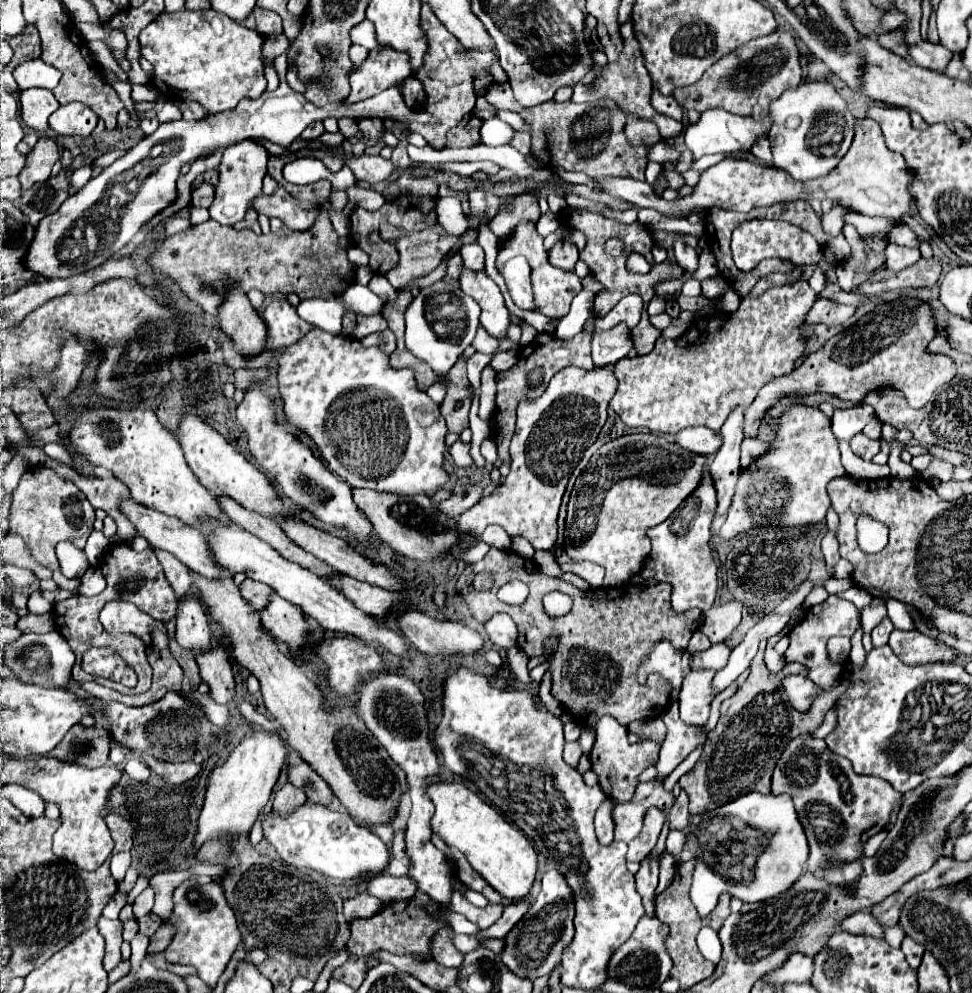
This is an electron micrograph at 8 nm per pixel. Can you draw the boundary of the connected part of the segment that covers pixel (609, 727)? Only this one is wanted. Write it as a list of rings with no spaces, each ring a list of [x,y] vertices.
[[[602,716],[596,726],[596,742],[590,752],[590,762],[592,762],[592,772],[598,776],[600,788],[606,792],[606,796],[612,796],[616,804],[632,800],[636,786],[638,786],[638,776],[648,768],[654,766],[658,760],[662,742],[654,740],[640,740],[638,744],[630,744],[626,736],[626,728],[620,726],[612,716]]]

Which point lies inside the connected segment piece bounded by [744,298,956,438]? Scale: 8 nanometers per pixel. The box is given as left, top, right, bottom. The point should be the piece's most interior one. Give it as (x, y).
(888, 348)

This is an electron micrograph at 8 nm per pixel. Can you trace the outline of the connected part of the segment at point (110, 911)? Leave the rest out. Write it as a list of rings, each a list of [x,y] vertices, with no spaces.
[[[116,892],[116,896],[112,896],[112,900],[108,902],[108,906],[104,908],[102,916],[110,916],[110,918],[118,918],[120,910],[126,906],[126,894]]]

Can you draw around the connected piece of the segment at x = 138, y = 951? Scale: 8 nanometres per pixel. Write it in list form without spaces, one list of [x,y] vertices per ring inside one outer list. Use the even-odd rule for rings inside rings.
[[[136,934],[134,936],[134,940],[130,942],[132,944],[132,956],[130,956],[130,960],[132,960],[132,972],[136,972],[138,968],[140,968],[140,962],[144,960],[144,956],[146,956],[146,948],[148,948],[148,936],[144,936],[144,934]]]

